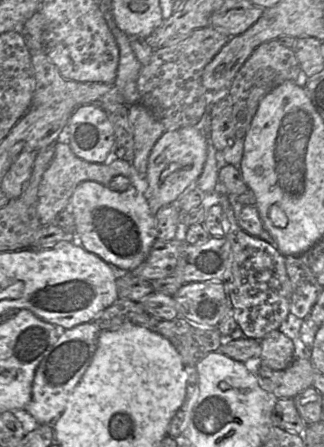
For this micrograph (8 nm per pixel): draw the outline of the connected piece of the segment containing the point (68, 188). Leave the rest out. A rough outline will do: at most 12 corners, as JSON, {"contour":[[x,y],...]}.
{"contour":[[56,142],[42,175],[37,214],[42,226],[69,207],[80,183],[108,186],[129,177],[132,163],[117,157],[84,161]]}

